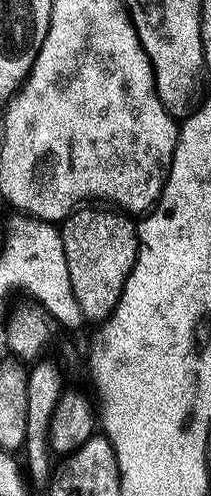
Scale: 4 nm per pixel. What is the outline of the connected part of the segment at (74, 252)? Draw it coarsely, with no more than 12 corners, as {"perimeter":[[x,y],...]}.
{"perimeter":[[124,212],[63,223],[77,304],[103,324],[140,253]]}

